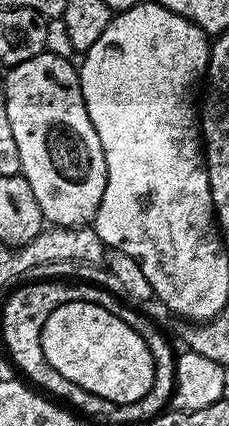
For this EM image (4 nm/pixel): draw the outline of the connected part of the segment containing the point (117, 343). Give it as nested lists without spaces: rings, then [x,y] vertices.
[[[70,302],[58,306],[42,326],[42,354],[62,378],[78,385],[85,394],[131,406],[149,390],[155,376],[155,360],[146,342],[119,316],[101,305]]]

